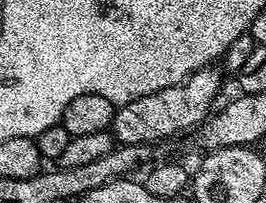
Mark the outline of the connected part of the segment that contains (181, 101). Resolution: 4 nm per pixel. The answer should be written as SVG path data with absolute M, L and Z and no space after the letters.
M215 66L198 69L178 85L158 89L158 93L146 93L138 101L119 104L112 118L113 140L120 145L159 144L159 139L168 139L171 135L180 135L183 131L199 128L213 110L212 102L220 91L221 72Z

